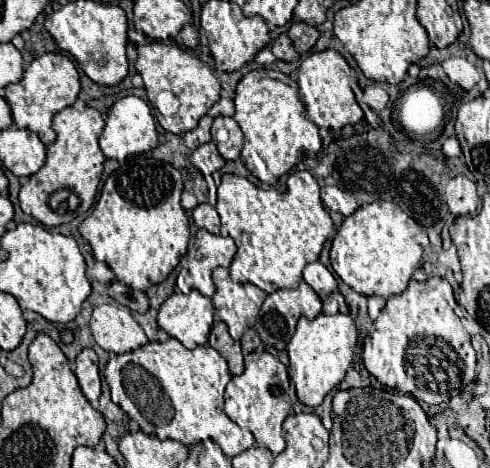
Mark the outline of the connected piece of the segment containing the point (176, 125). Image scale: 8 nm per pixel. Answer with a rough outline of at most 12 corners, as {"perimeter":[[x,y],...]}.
{"perimeter":[[176,45],[138,47],[136,71],[150,101],[180,99],[160,125],[182,135],[220,99],[220,81]]}

